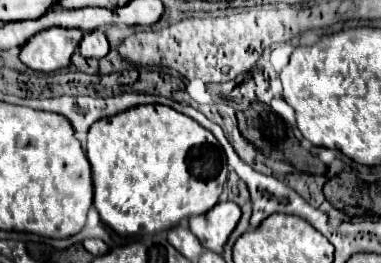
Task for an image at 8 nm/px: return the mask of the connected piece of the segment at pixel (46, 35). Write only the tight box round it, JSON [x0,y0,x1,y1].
[20,27,82,73]

